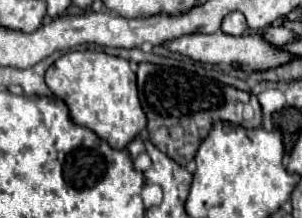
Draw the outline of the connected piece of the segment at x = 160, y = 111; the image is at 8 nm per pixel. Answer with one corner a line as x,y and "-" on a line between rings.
140,63
136,75
140,103
148,117
150,143
182,167
194,159
198,145
208,137
214,123
228,121
244,129
256,129
262,125
262,107
252,93
244,93
208,77
188,77
184,69
160,67
152,63

